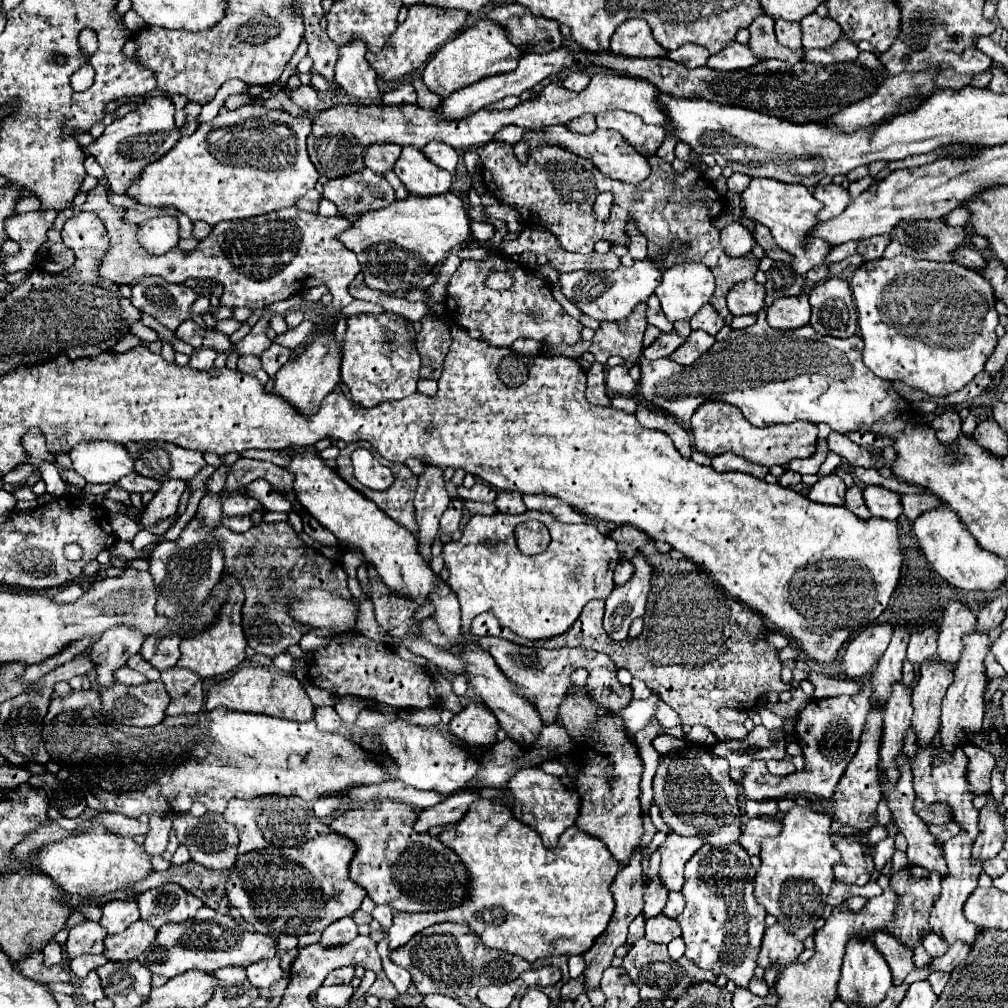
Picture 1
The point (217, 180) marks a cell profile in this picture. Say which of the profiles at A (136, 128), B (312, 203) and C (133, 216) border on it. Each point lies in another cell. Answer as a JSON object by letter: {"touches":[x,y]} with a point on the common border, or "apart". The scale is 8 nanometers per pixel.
{"A":{"touches":[151,163]},"B":{"touches":[302,196]},"C":{"touches":[158,207]}}

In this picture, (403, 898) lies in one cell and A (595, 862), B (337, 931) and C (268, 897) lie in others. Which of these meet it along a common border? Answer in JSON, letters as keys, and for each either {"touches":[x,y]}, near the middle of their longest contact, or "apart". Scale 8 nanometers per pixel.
{"A":{"touches":[468,883]},"B":"apart","C":{"touches":[351,860]}}

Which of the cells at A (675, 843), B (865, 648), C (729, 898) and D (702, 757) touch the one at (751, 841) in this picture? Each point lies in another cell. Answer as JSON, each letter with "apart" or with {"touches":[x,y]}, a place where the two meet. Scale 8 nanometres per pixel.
{"A":"apart","B":"apart","C":{"touches":[744,848]},"D":{"touches":[741,832]}}

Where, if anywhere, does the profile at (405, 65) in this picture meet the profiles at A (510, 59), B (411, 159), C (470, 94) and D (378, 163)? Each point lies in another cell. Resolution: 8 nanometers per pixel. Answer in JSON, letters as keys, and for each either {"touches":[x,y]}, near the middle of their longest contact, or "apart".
{"A":{"touches":[438,49]},"B":"apart","C":"apart","D":"apart"}

